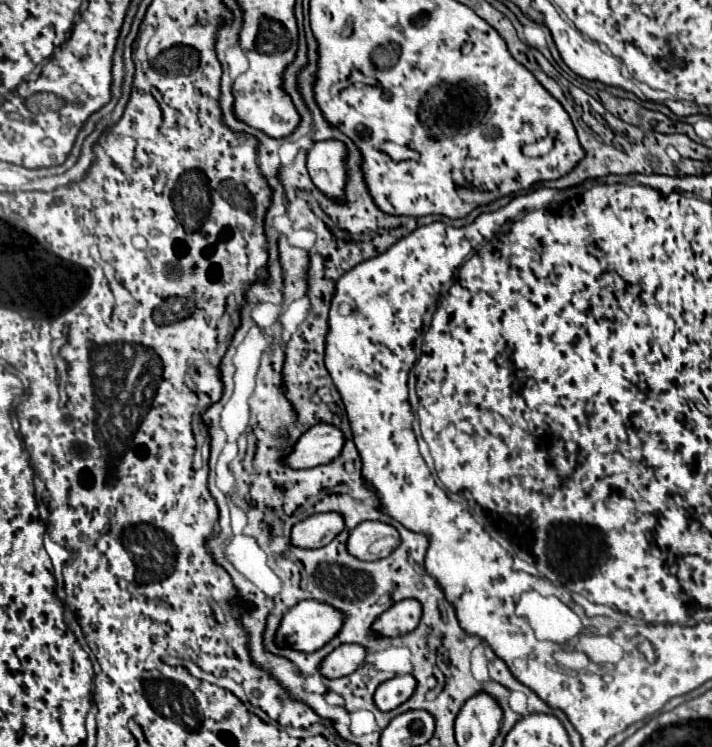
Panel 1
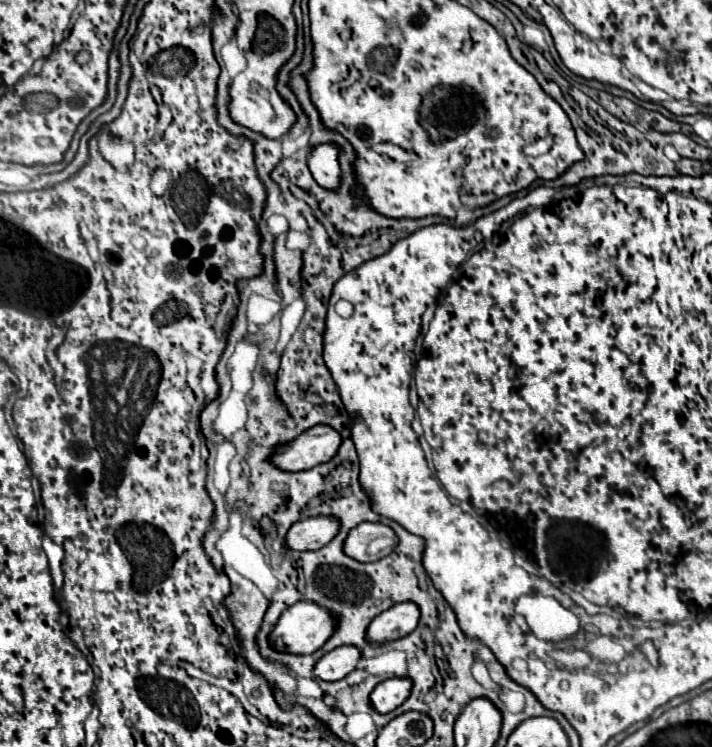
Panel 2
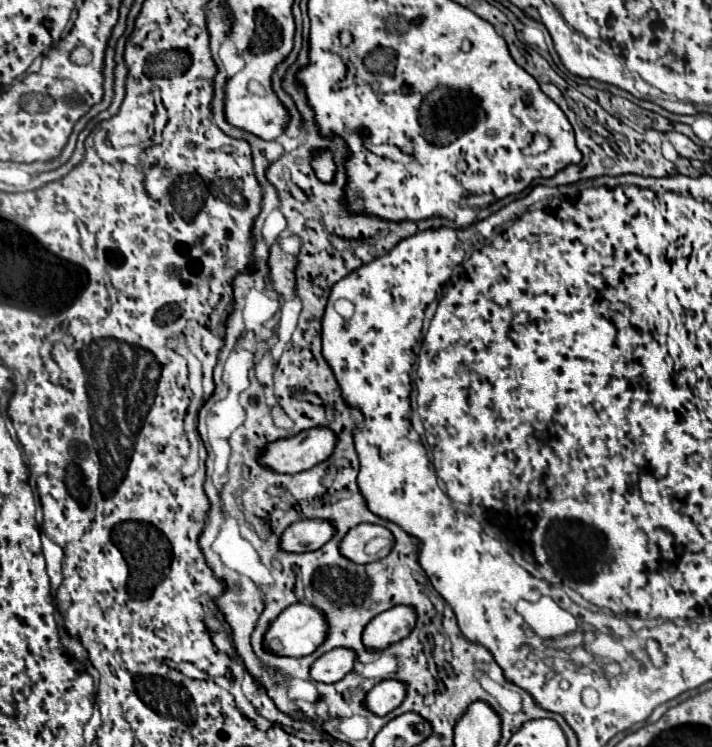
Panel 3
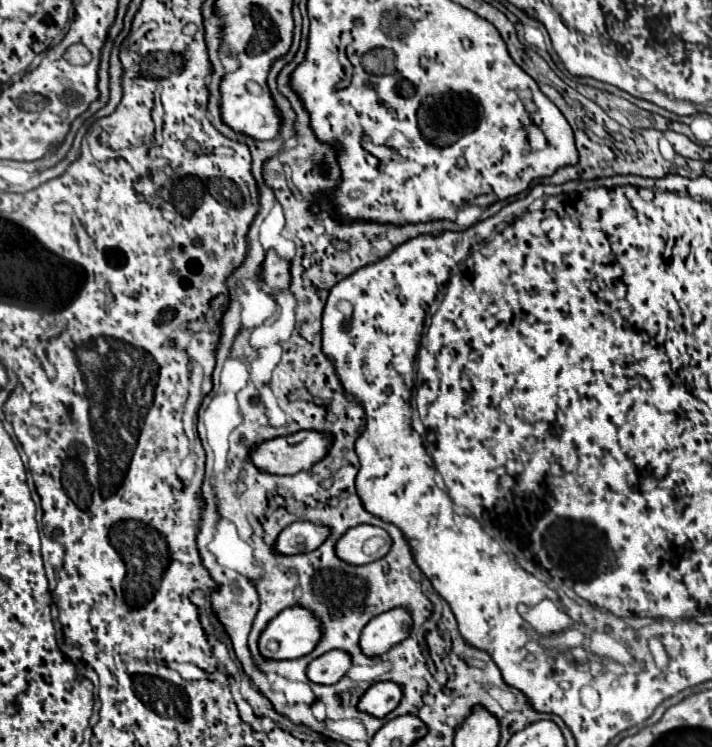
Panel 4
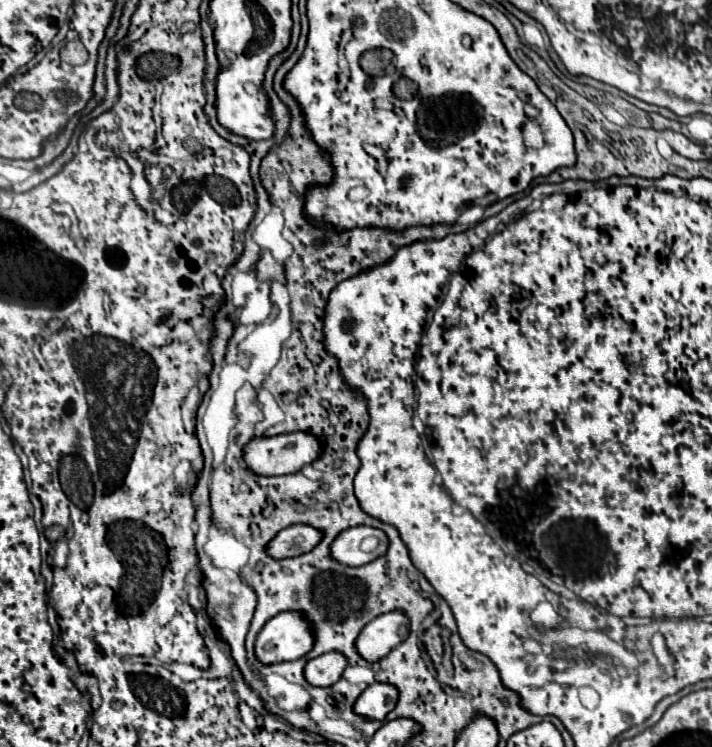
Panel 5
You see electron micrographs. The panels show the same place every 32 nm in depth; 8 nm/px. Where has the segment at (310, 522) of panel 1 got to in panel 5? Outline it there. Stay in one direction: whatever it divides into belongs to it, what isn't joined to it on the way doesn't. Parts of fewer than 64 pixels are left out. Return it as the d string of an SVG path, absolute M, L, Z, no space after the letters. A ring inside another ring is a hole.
M292 524L276 534L276 538L268 544L268 554L272 558L292 558L304 552L310 552L320 544L324 532L312 528L310 524Z

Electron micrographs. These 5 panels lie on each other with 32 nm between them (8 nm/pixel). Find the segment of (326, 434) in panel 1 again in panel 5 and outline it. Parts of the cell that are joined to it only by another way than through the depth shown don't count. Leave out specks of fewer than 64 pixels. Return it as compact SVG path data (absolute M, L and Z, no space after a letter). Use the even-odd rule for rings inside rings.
M308 432L254 438L244 448L244 462L264 476L296 474L320 458L320 440Z

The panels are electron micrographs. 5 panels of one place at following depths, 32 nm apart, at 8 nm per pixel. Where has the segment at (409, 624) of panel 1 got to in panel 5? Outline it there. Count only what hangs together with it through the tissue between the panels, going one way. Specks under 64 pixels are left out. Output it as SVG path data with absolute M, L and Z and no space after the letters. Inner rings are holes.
M388 612L384 616L376 616L376 620L364 626L356 640L358 652L368 662L378 662L392 648L396 648L408 636L408 616L404 612Z

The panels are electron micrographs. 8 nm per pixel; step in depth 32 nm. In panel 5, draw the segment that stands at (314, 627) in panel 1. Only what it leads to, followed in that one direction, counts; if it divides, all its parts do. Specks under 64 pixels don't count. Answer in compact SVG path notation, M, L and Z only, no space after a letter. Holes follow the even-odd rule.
M280 612L266 622L256 638L256 656L264 664L286 662L306 656L312 650L312 628L300 612Z

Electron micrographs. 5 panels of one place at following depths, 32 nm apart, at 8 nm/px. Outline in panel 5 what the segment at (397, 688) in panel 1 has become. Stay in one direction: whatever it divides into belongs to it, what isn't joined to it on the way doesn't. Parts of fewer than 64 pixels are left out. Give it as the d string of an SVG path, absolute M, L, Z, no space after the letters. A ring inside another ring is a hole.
M374 682L360 694L354 704L354 710L356 714L368 716L372 720L384 720L386 714L396 706L398 698L400 692L396 692L396 686Z

